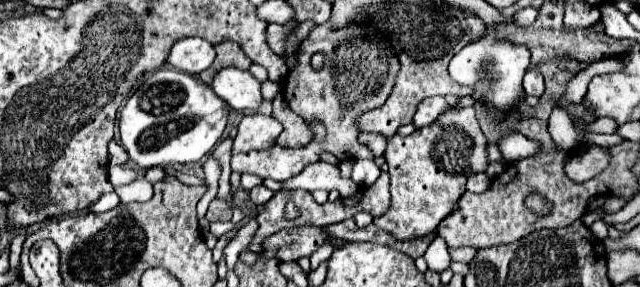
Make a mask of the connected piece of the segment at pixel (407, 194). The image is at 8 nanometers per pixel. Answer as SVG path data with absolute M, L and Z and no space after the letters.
M454 108L444 112L434 124L416 128L410 136L394 135L387 140L384 152L392 204L386 214L378 216L378 228L394 234L400 240L426 236L436 230L466 192L470 174L484 172L488 166L486 138L474 116L474 108Z

